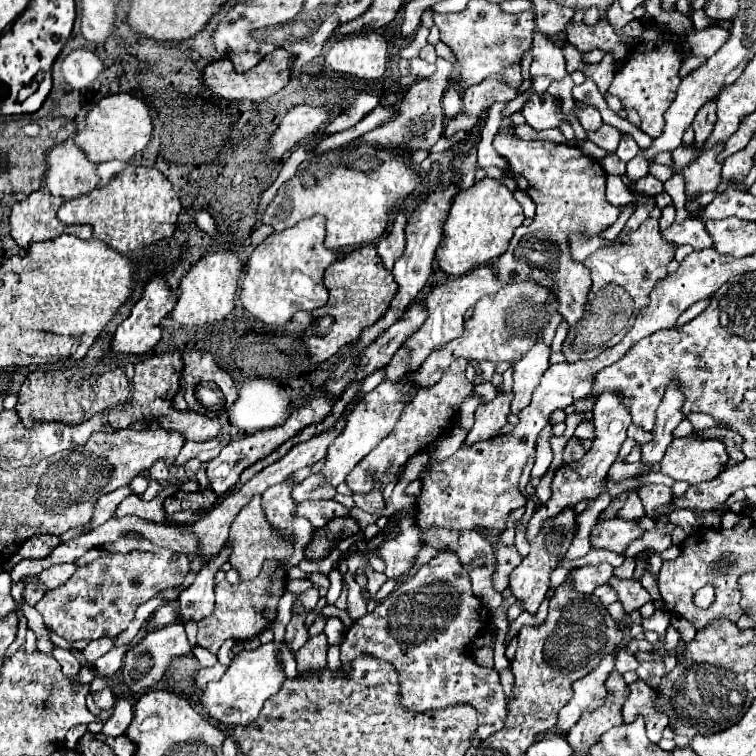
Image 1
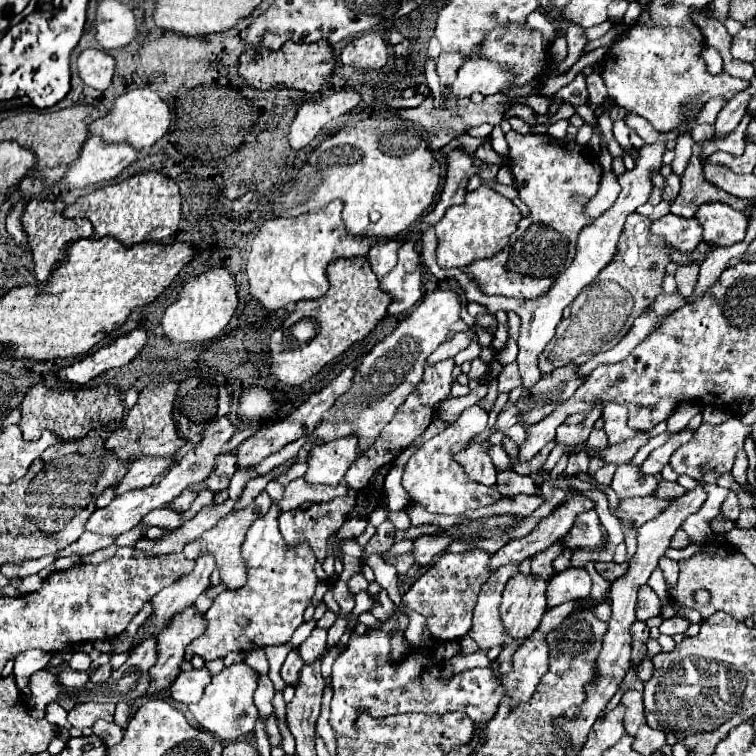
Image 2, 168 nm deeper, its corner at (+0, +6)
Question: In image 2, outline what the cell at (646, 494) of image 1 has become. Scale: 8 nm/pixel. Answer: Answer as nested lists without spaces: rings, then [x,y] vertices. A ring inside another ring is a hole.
[[[660,480],[658,488],[654,492],[656,498],[678,498],[682,496],[686,490],[678,484],[678,482],[668,482],[668,480]]]

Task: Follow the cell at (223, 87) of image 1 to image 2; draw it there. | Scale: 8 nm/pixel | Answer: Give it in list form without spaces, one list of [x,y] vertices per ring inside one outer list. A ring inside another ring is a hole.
[[[286,42],[280,50],[268,52],[262,48],[262,54],[254,48],[242,52],[238,74],[244,78],[244,82],[256,90],[270,90],[278,84],[284,84],[288,88],[298,88],[306,92],[318,92],[322,84],[330,78],[334,66],[332,48],[328,42],[312,42],[312,44],[294,44]]]

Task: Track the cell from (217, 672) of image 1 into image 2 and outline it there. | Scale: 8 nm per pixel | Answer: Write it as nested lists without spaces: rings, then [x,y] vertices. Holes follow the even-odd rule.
[[[204,666],[200,670],[190,670],[190,672],[180,672],[178,678],[172,684],[172,698],[184,704],[198,702],[202,698],[204,686],[212,680],[210,670]]]

